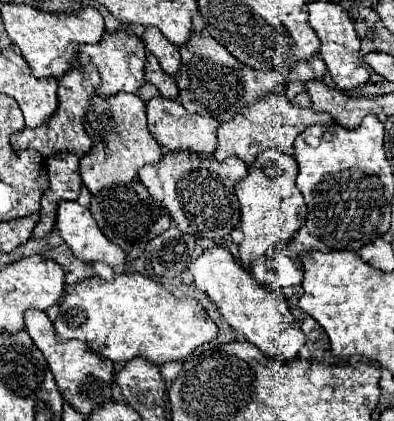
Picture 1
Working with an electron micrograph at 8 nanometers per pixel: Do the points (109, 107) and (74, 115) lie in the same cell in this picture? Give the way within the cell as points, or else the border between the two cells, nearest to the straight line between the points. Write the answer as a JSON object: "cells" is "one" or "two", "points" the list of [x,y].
{"cells":"two","points":[[94,135],[88,134],[87,128],[84,124],[84,120],[86,119],[86,116],[90,113],[91,103],[93,103],[94,96],[97,95]]}

